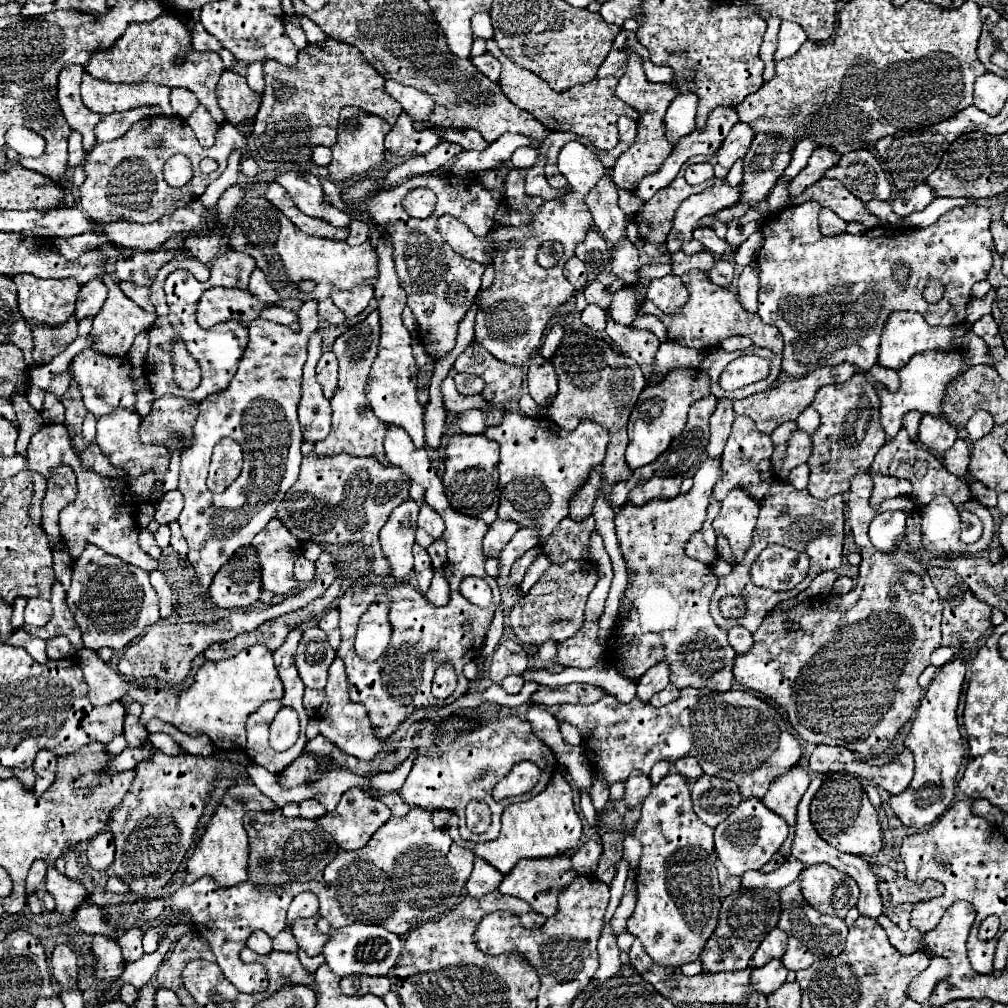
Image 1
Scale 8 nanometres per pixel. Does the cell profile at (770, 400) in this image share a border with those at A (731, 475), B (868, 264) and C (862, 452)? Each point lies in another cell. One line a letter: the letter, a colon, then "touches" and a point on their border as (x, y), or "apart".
A: touches (753, 423)
B: touches (826, 365)
C: touches (831, 383)

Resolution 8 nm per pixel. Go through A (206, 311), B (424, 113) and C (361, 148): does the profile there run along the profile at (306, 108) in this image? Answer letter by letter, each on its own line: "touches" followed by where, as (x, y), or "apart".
A: apart
B: touches (392, 97)
C: touches (365, 111)

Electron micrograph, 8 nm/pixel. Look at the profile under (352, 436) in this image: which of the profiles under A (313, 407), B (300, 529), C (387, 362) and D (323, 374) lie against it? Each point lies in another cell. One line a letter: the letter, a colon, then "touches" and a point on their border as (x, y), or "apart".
A: touches (330, 423)
B: touches (349, 455)
C: touches (369, 372)
D: touches (338, 373)

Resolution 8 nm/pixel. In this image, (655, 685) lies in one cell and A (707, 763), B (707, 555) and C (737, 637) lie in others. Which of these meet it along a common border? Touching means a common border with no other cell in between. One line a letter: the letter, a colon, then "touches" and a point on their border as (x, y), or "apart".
A: touches (642, 701)
B: apart
C: apart

